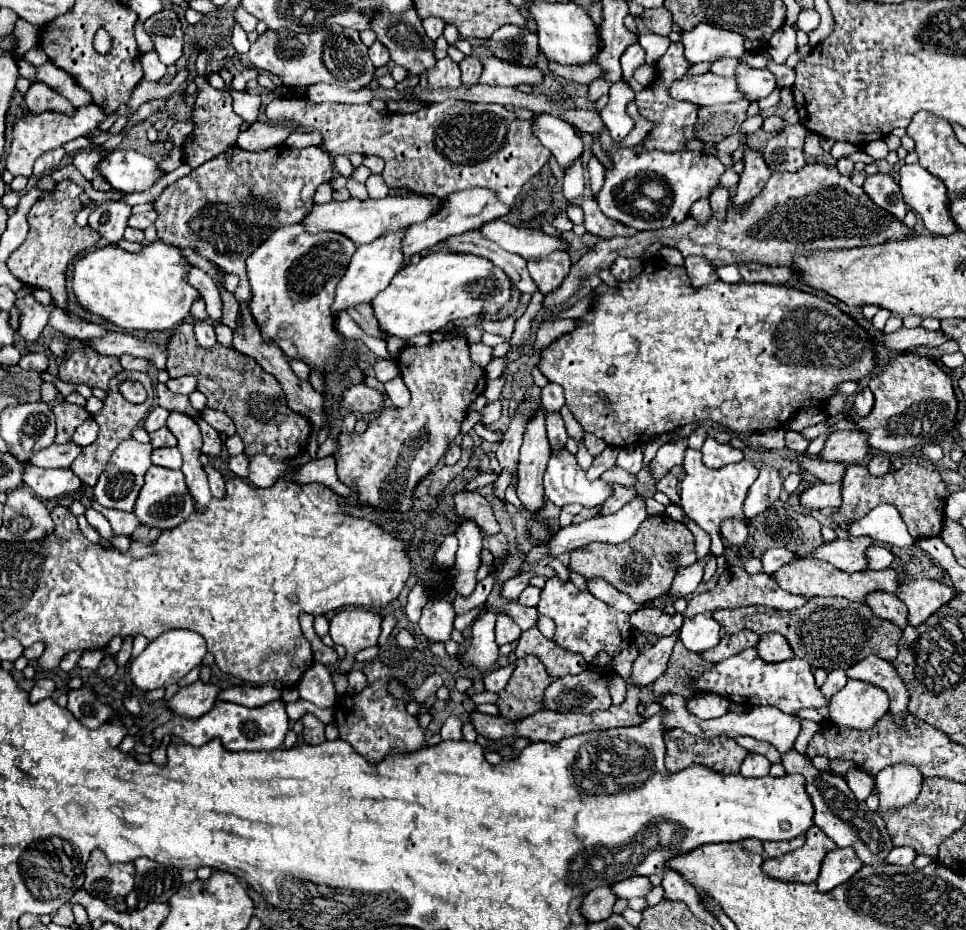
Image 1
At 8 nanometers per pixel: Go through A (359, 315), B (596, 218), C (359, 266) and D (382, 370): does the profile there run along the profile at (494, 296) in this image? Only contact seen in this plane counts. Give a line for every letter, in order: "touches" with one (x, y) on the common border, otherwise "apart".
A: touches (378, 321)
B: apart
C: touches (389, 283)
D: apart

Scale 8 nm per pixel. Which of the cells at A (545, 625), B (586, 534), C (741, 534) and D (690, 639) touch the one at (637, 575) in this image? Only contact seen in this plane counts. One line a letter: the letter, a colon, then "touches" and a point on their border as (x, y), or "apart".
A: apart
B: touches (613, 543)
C: apart
D: apart

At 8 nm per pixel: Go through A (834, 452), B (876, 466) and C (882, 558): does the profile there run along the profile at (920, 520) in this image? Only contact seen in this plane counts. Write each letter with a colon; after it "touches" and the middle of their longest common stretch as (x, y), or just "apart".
A: touches (855, 462)
B: touches (874, 475)
C: apart

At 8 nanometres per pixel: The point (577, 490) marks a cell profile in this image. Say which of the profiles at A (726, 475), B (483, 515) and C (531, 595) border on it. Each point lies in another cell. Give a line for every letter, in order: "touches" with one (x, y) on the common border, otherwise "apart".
A: apart
B: apart
C: apart

